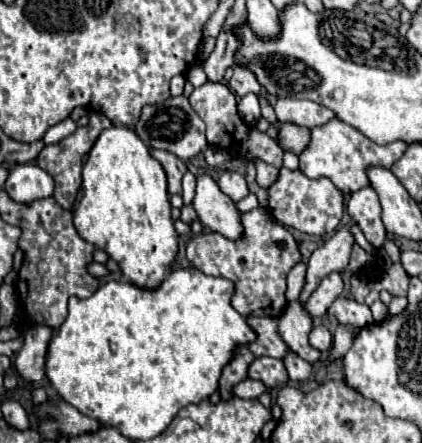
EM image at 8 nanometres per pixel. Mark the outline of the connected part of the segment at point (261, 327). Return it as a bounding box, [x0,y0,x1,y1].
[247,316,291,360]

